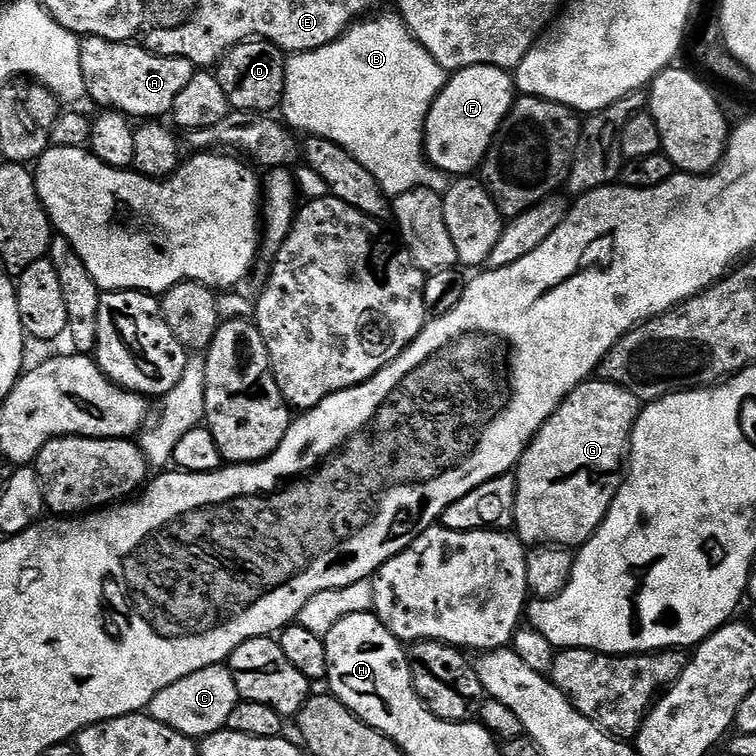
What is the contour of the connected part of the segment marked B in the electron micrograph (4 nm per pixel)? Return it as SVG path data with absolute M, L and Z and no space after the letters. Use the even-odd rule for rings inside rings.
M399 14L391 15L361 19L334 42L318 50L289 55L282 119L293 130L338 142L338 146L354 154L354 158L358 158L358 162L378 178L378 186L382 186L389 198L415 188L429 188L443 194L447 192L450 180L424 154L424 123L432 103L448 83L450 72L413 38L412 31L404 25Z

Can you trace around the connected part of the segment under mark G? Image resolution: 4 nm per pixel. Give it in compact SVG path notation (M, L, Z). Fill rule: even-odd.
M599 378L585 380L558 405L514 469L516 501L512 507L512 520L516 524L515 535L525 545L563 546L572 550L583 546L594 535L620 489L622 476L616 471L625 467L632 427L641 407L642 401L630 394L630 390Z

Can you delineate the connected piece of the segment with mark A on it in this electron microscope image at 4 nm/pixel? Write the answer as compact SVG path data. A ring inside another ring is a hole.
M85 36L80 42L84 91L104 110L122 112L129 118L164 118L171 113L174 98L190 82L194 65L186 58L159 56L139 44Z

